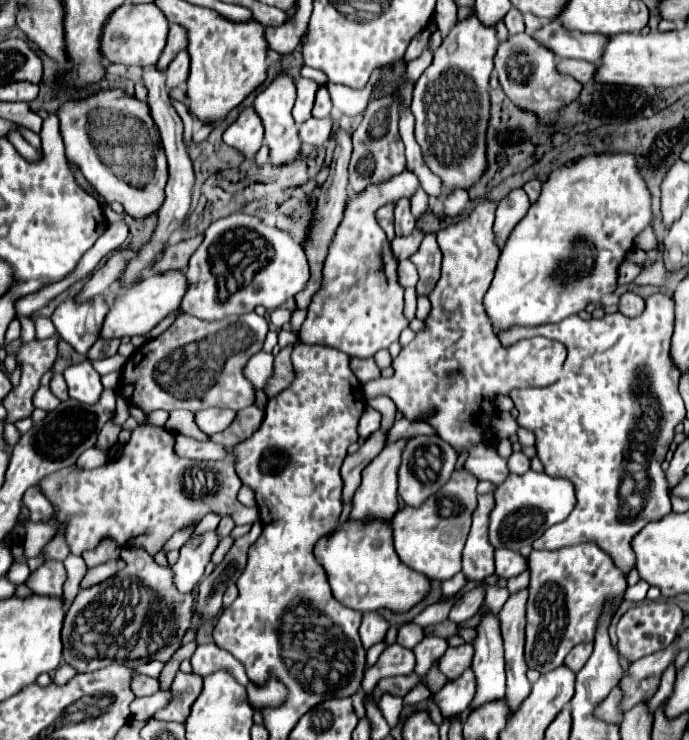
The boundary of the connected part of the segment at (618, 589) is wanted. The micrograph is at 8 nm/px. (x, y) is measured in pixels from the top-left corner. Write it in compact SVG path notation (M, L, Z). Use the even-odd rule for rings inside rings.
M578 543L556 551L532 551L528 557L530 587L528 587L528 609L526 609L526 663L530 669L548 673L564 663L564 657L578 643L594 641L596 623L602 613L604 601L626 591L624 577L612 559L596 547L596 543Z

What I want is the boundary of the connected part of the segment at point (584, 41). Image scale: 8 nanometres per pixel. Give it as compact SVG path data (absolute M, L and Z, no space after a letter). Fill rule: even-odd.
M558 21L544 23L532 33L532 39L538 39L538 43L556 53L556 57L584 59L590 63L600 61L604 43L608 43L608 37L604 35L580 35L576 31L564 29Z

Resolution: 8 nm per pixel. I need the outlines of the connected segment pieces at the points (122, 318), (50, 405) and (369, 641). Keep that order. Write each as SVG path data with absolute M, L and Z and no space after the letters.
M168 271L168 273L162 273L162 275L150 275L150 277L142 279L140 283L132 285L130 289L126 289L124 293L120 293L114 299L112 309L108 311L108 315L102 323L100 337L112 339L112 337L146 335L168 313L172 313L180 307L180 301L184 297L186 289L188 289L188 283L186 283L186 275L182 271Z
M40 387L34 395L34 407L44 409L44 411L52 411L60 405L60 399L56 399L56 395L52 395L50 387Z
M370 611L370 613L364 613L364 619L362 619L362 625L360 625L360 639L362 639L362 645L366 649L370 649L374 643L382 641L386 631L388 631L390 623L378 615L376 611Z

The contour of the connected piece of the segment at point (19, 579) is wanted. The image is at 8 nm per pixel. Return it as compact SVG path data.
M13 562L8 573L10 576L16 576L7 577L8 580L16 585L20 585L20 583L24 583L24 581L26 581L26 577L28 577L30 569L28 569L28 565L24 565L24 563Z

